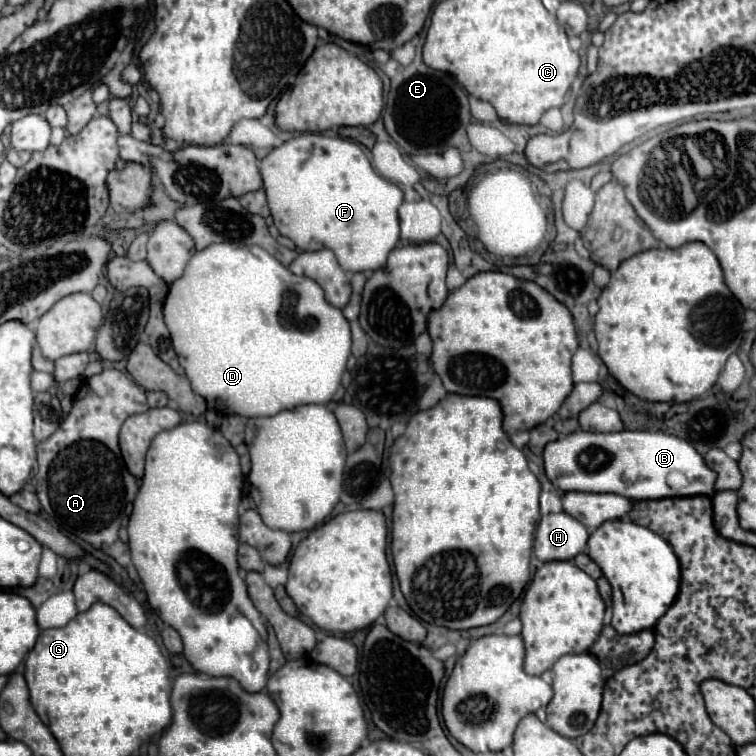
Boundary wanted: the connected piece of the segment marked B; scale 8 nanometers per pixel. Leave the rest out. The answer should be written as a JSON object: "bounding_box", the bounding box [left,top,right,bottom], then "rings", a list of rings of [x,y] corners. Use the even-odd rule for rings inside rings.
{"bounding_box":[543,429,717,501],"rings":[[[627,429],[621,431],[621,433],[589,433],[589,431],[575,431],[575,433],[569,433],[569,435],[557,439],[557,441],[551,441],[551,443],[545,447],[543,461],[545,461],[547,479],[549,479],[555,487],[559,487],[559,489],[563,489],[563,491],[617,493],[617,495],[623,495],[623,497],[629,497],[629,499],[635,499],[635,501],[637,501],[637,499],[645,499],[645,501],[647,501],[647,499],[665,499],[665,497],[689,497],[689,495],[709,495],[709,497],[715,495],[713,483],[715,483],[715,479],[717,479],[717,473],[705,465],[703,457],[697,453],[697,449],[695,449],[691,443],[687,443],[685,439],[681,439],[681,437],[675,437],[675,435],[669,435],[669,433],[661,433],[661,431],[657,431],[657,433],[653,433],[653,431],[627,431]]]}

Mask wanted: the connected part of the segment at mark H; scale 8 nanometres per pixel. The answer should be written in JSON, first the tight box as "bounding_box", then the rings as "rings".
{"bounding_box":[535,513,589,561],"rings":[[[565,513],[543,515],[535,533],[535,557],[539,561],[573,561],[587,545],[589,531]]]}

